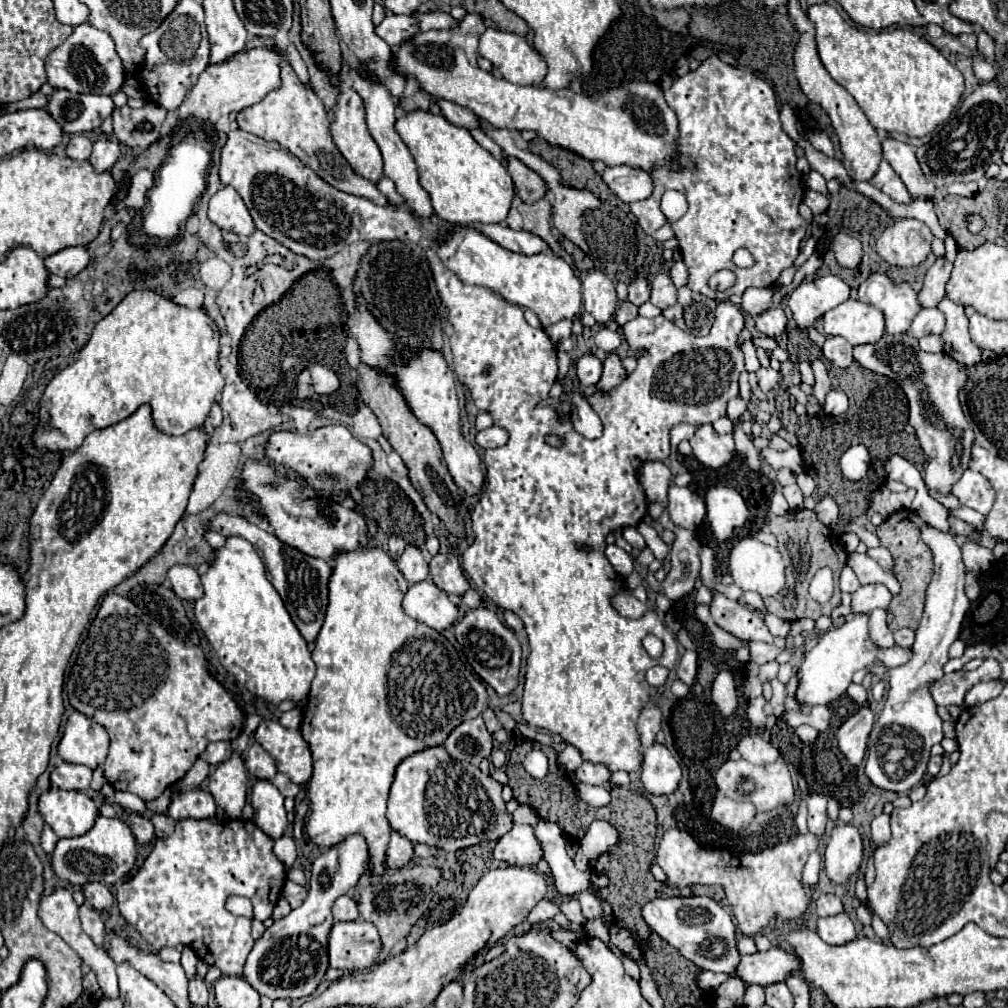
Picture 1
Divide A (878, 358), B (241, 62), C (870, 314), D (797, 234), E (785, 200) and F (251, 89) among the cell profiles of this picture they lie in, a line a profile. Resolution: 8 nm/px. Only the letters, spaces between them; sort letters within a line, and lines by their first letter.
A
B F
C
D E

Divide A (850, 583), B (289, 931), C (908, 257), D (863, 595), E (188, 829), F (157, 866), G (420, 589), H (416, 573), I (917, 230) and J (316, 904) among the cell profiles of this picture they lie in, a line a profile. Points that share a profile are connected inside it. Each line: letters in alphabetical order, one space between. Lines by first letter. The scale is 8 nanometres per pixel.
A
B J
C I
D
E F
G
H

